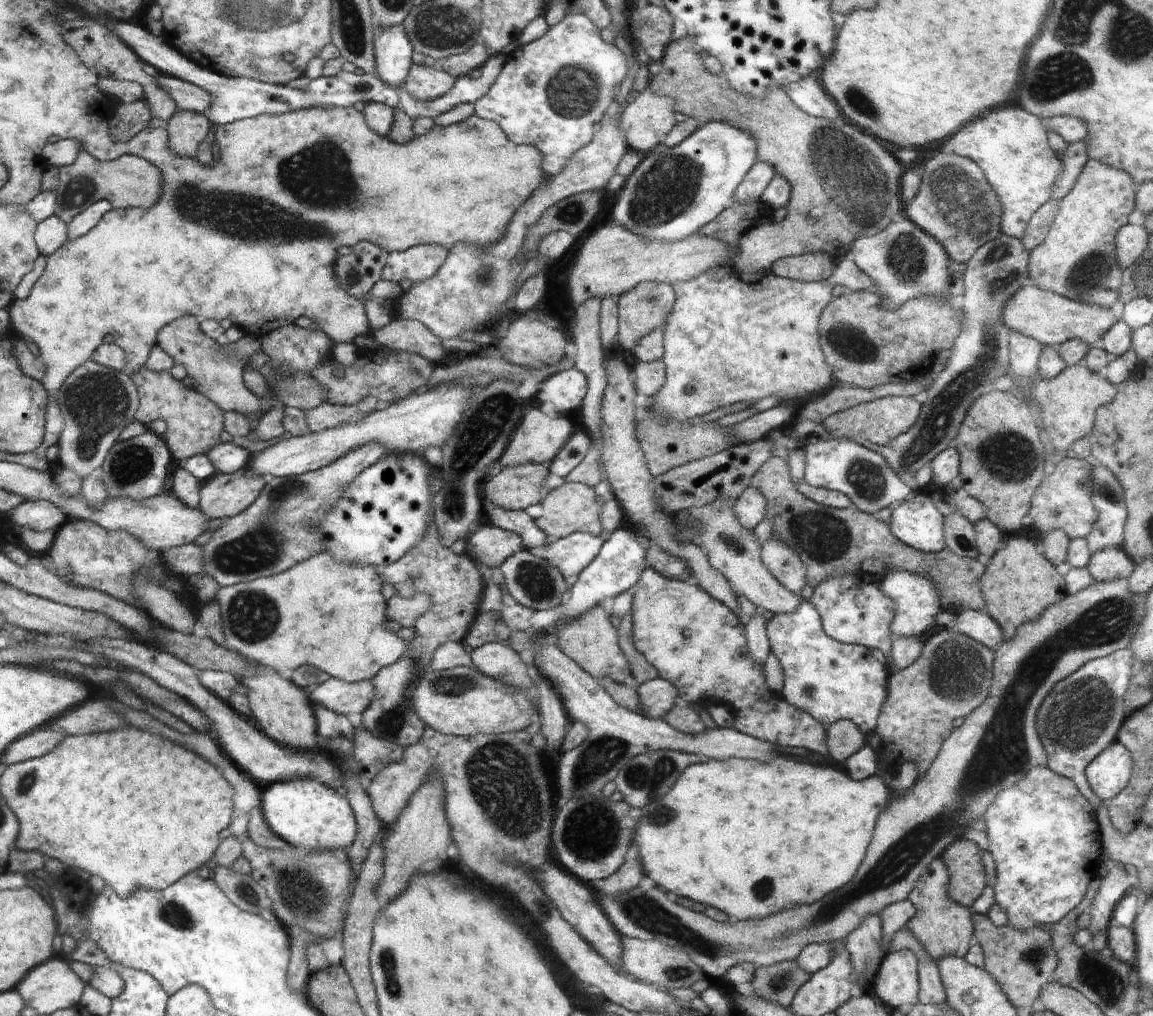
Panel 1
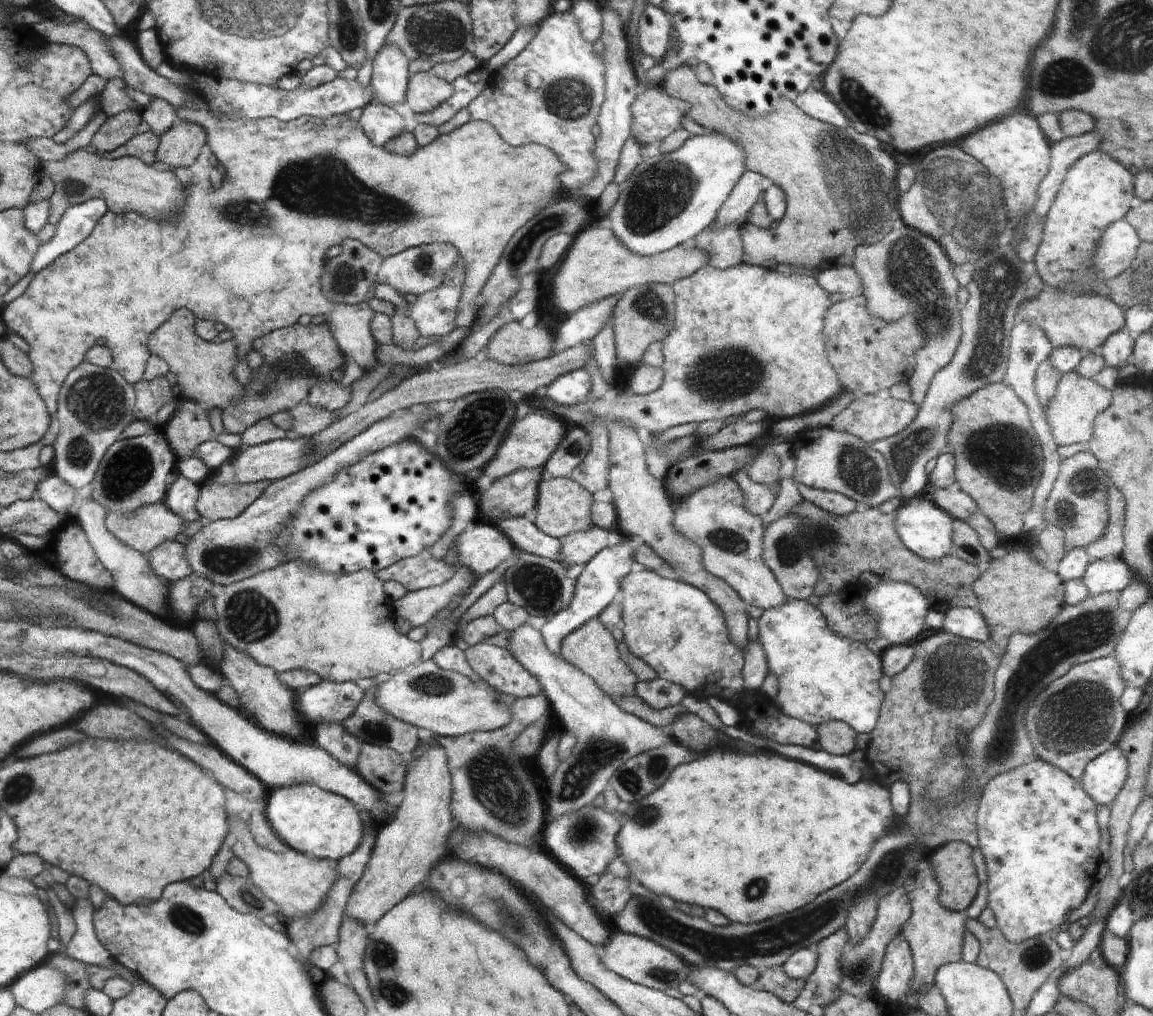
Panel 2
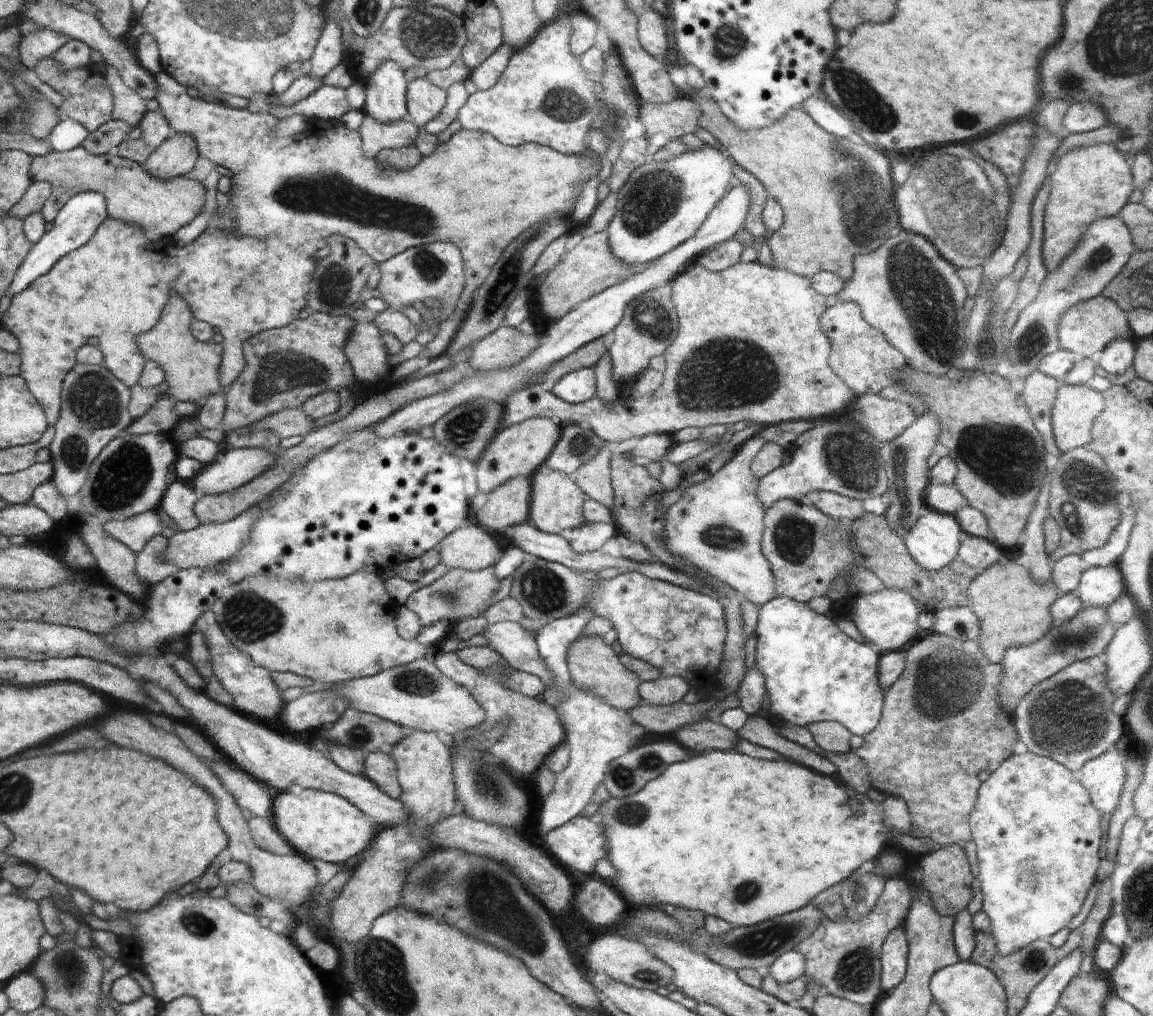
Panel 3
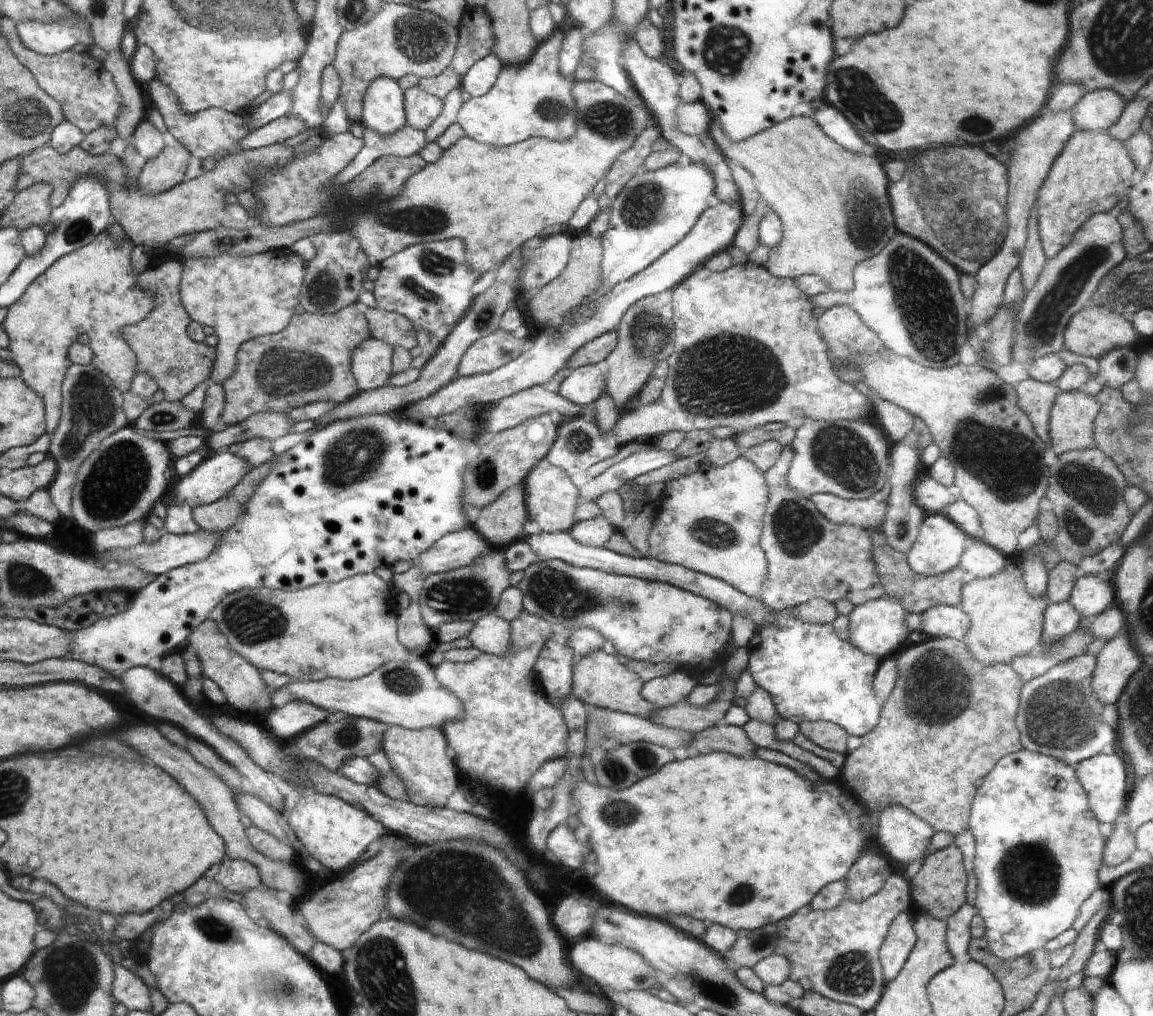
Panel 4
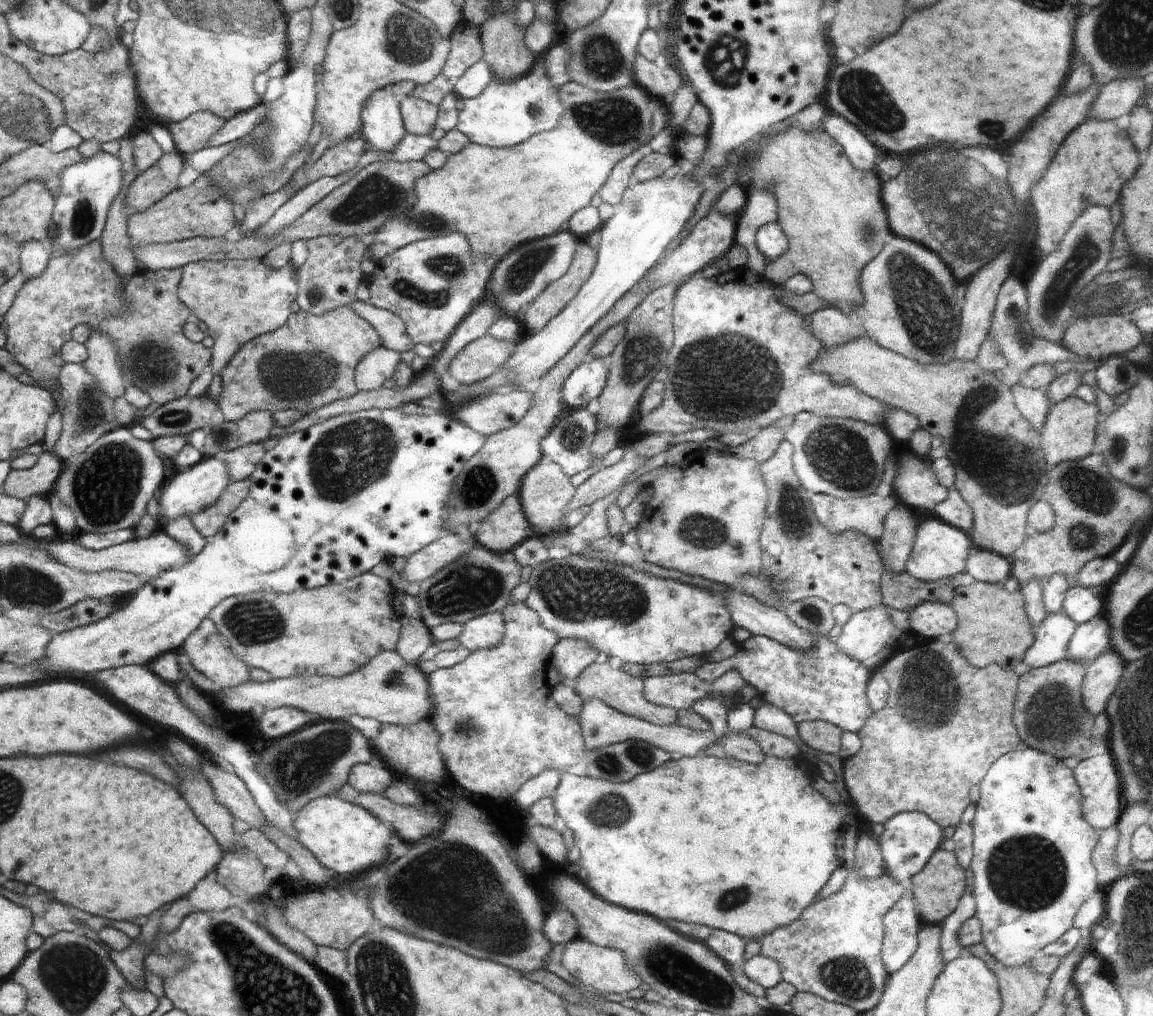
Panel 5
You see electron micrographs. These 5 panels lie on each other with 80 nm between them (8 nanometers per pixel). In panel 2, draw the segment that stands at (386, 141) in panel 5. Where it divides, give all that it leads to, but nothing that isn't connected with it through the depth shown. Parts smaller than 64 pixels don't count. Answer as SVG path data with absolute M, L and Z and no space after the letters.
M386 43L376 51L370 84L375 88L372 102L391 107L405 100L410 68L408 57L394 43Z

